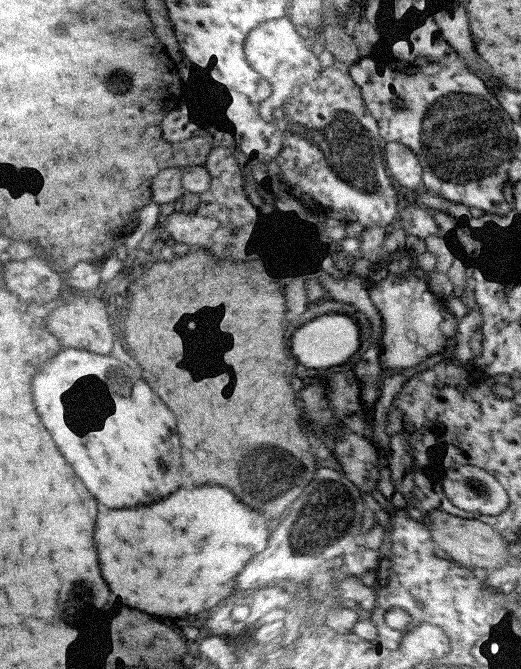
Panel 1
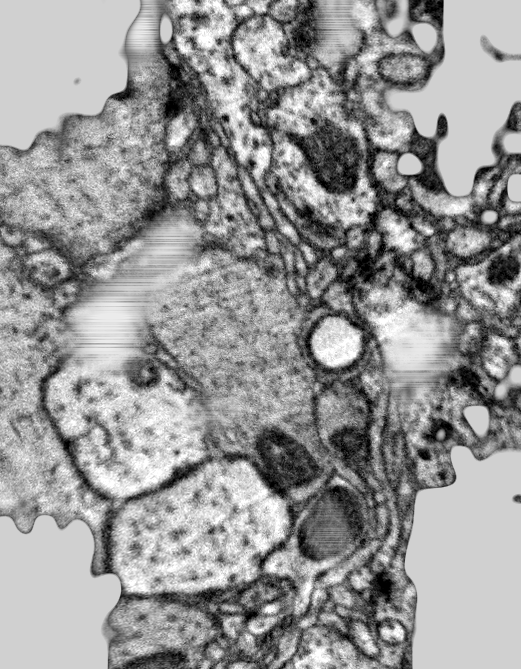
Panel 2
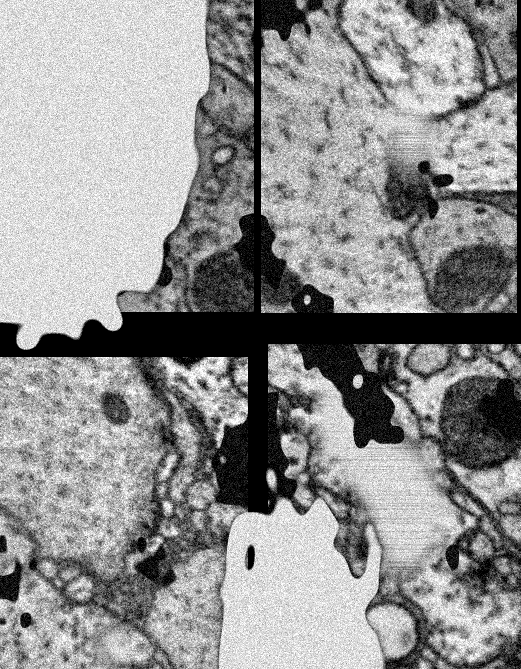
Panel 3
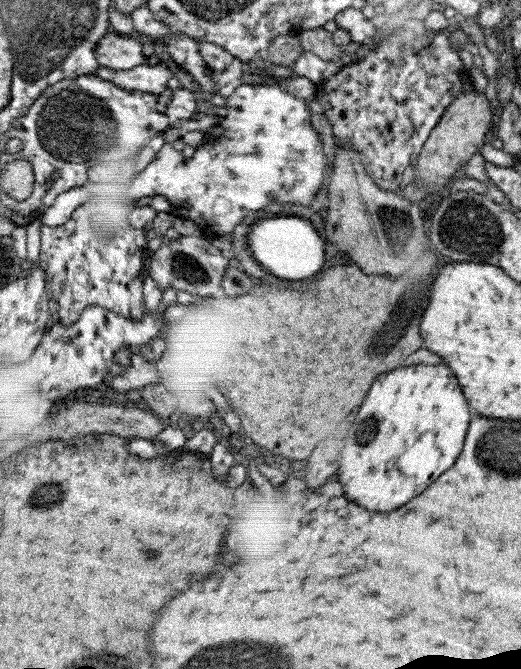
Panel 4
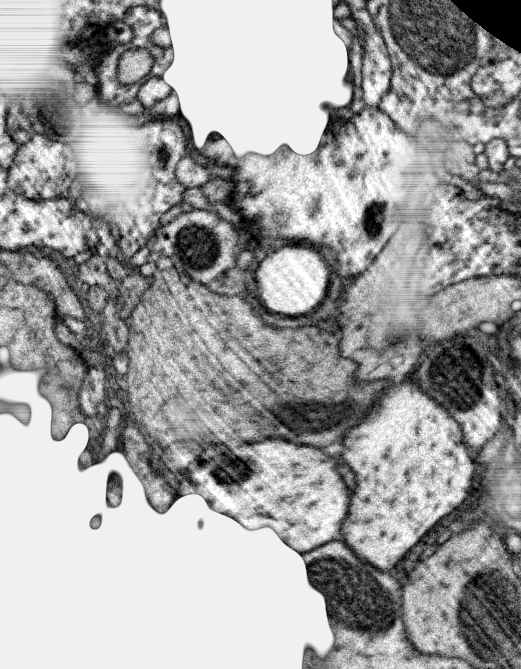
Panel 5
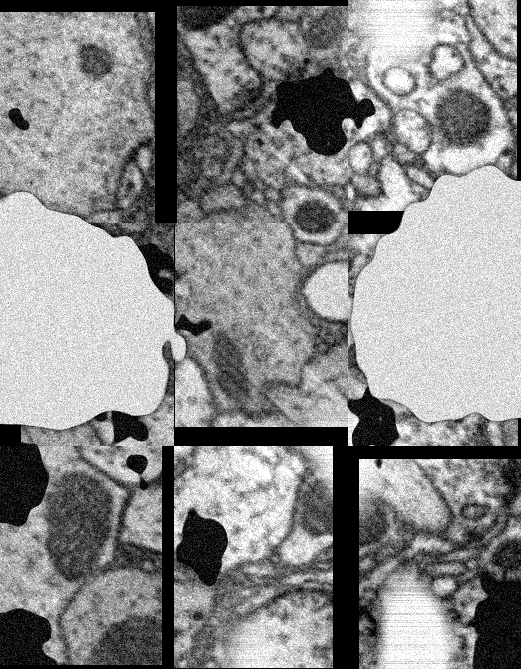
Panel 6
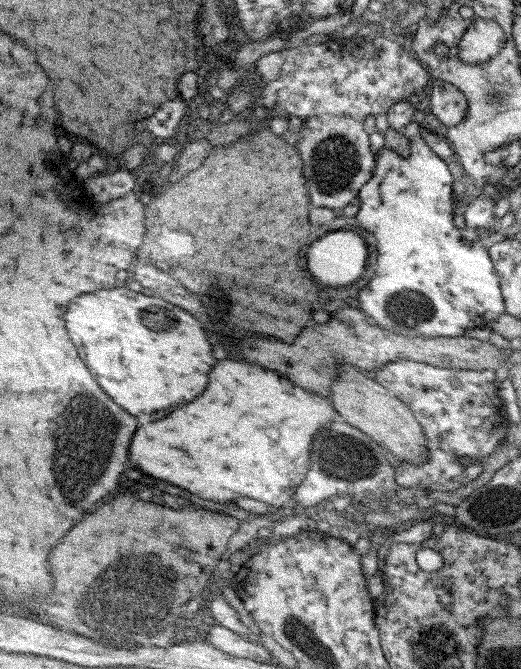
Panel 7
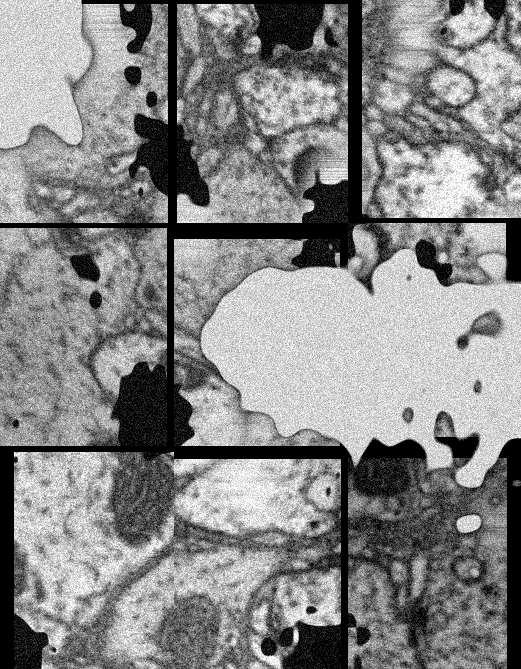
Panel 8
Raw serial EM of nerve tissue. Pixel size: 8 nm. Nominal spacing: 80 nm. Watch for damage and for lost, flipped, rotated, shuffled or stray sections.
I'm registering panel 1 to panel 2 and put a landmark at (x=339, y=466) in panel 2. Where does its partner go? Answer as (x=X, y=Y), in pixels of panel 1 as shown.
(x=325, y=457)

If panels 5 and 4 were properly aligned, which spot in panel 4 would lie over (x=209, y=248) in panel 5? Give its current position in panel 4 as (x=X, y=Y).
(x=193, y=262)

